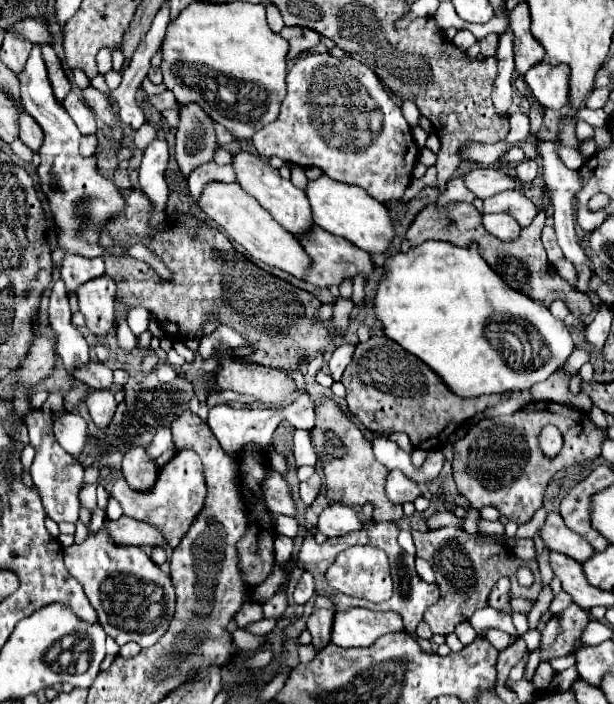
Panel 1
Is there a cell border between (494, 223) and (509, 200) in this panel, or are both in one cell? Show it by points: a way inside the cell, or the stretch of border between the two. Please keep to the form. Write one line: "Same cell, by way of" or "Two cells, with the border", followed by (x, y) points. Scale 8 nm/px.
Two cells, with the border (484, 213), (510, 214), (511, 216), (513, 216), (515, 220), (517, 220), (519, 226), (522, 227)

